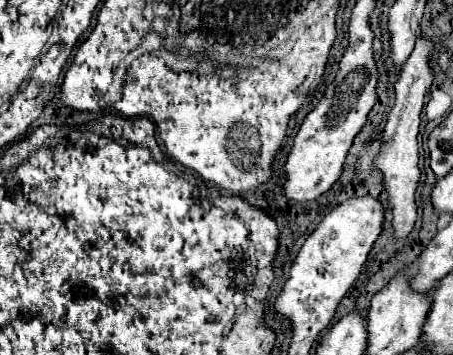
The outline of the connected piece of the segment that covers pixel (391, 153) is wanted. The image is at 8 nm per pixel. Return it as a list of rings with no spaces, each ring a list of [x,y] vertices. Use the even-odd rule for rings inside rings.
[[[419,39],[415,43],[415,49],[407,63],[403,65],[399,79],[395,83],[395,105],[387,113],[387,123],[381,135],[381,151],[373,159],[373,165],[383,173],[383,185],[387,191],[387,201],[391,205],[393,213],[393,237],[403,239],[411,233],[417,217],[417,205],[415,205],[415,189],[419,183],[419,167],[417,167],[417,133],[421,123],[421,109],[423,101],[429,95],[429,87],[433,83],[433,73],[429,67],[429,55],[433,51],[433,45],[425,39]]]

